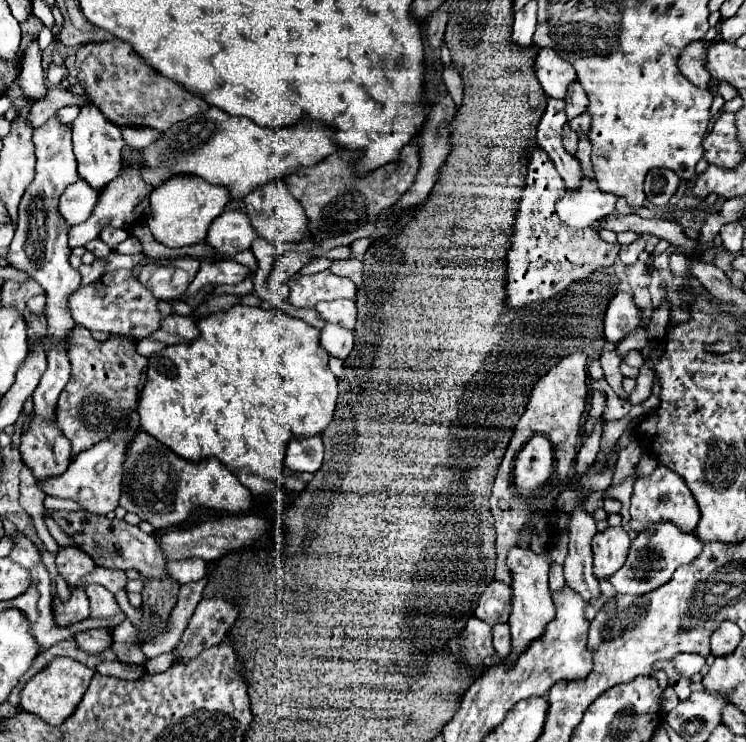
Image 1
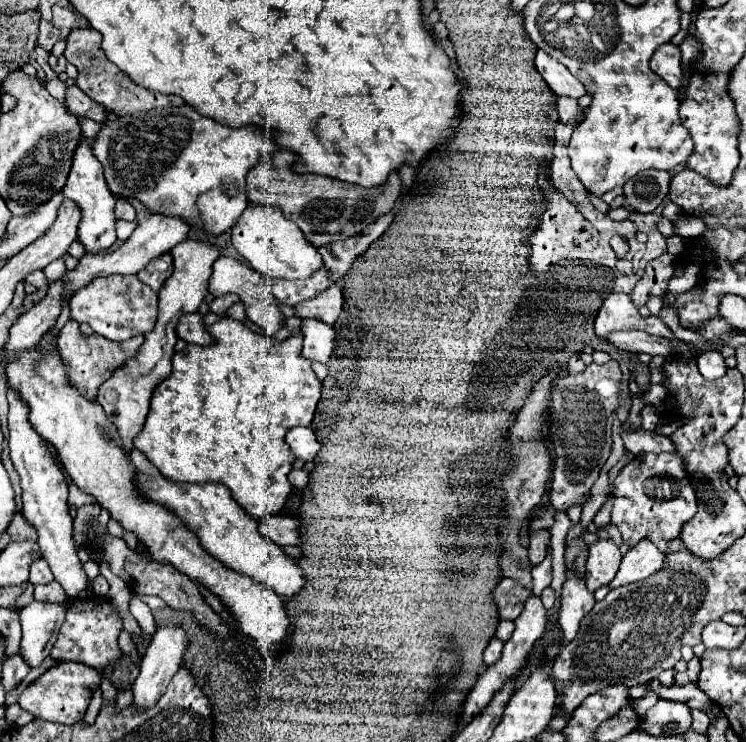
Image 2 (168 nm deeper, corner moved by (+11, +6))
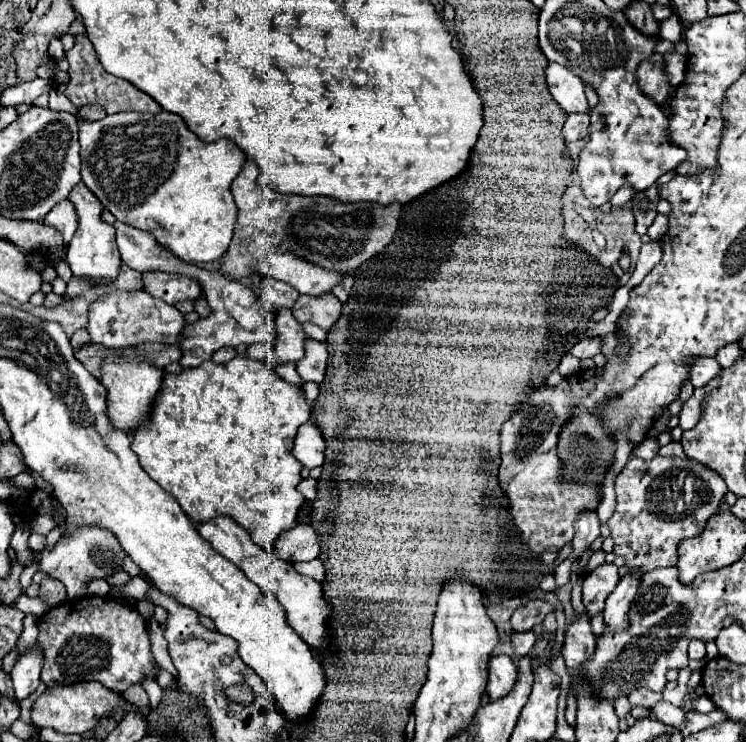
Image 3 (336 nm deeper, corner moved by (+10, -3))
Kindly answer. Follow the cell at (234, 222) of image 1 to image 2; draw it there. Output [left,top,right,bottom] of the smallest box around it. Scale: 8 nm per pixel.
[96,240,220,450]

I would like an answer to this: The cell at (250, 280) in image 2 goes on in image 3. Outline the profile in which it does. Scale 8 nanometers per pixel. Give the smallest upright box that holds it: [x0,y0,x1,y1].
[261,301,307,363]

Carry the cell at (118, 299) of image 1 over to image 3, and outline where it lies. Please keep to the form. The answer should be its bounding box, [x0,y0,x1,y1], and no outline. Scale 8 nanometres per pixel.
[87,289,185,349]

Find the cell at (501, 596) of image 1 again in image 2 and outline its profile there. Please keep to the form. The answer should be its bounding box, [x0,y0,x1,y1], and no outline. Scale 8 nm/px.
[494,578,530,620]

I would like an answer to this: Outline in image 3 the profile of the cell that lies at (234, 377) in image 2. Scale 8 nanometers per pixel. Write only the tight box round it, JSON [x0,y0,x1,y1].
[131,353,311,551]

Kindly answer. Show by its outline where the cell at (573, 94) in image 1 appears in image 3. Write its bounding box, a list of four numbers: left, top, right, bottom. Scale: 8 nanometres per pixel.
[563,113,589,141]

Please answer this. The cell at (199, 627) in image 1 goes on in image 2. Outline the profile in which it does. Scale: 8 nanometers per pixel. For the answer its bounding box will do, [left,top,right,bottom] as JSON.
[132,626,188,710]

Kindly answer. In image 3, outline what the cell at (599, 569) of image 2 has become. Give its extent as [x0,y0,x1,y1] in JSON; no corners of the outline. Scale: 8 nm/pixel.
[583,563,619,617]

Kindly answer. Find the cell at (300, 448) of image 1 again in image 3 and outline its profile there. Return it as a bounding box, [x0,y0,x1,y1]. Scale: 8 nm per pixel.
[293,423,326,469]

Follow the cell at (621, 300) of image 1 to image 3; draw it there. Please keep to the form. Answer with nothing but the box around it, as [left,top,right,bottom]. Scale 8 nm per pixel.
[689,357,721,387]

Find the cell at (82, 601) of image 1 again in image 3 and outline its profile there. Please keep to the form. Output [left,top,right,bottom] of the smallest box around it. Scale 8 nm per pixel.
[11,643,43,699]

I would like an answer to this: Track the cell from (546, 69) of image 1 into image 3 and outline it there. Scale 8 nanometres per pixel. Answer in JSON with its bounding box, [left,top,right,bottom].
[545,63,589,113]

